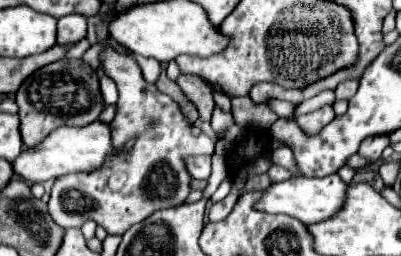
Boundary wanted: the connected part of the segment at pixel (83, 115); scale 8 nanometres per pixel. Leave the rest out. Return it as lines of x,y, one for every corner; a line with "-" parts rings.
82,58
52,62
28,76
16,92
16,104
20,108
18,116
22,140
28,148
36,148
52,130
60,126
86,126
98,120
106,106
94,68

